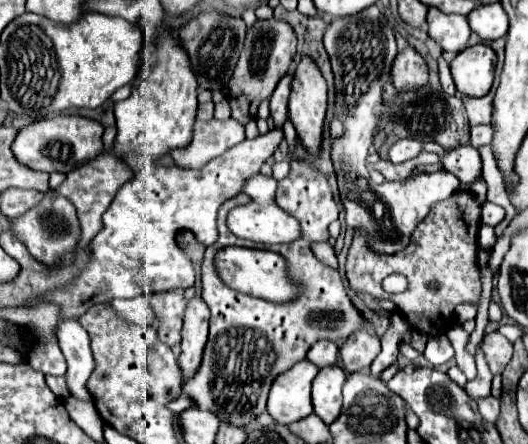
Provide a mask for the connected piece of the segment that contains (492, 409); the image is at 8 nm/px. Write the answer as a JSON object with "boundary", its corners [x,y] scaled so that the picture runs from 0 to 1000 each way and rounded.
{"boundary":[[[926,890],[919,903],[903,903],[903,912],[907,912],[907,930],[919,948],[926,948],[926,953],[941,948],[941,939],[945,939],[945,899]]]}

